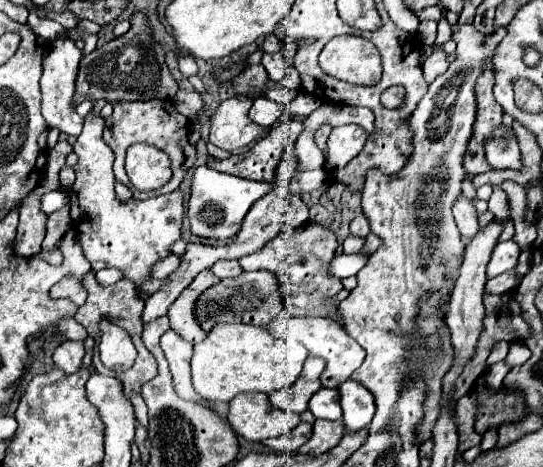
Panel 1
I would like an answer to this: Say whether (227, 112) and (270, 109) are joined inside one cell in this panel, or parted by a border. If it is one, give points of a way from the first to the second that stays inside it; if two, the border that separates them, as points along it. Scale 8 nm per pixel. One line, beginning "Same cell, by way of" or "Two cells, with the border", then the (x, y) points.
Two cells, with the border (252, 100), (248, 117), (255, 124), (257, 124), (257, 126), (262, 126), (265, 128)

